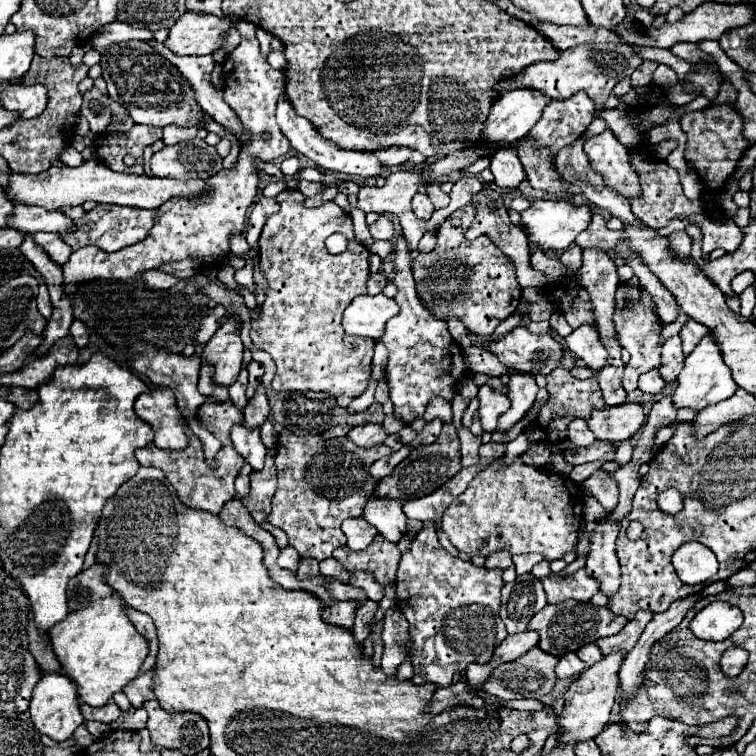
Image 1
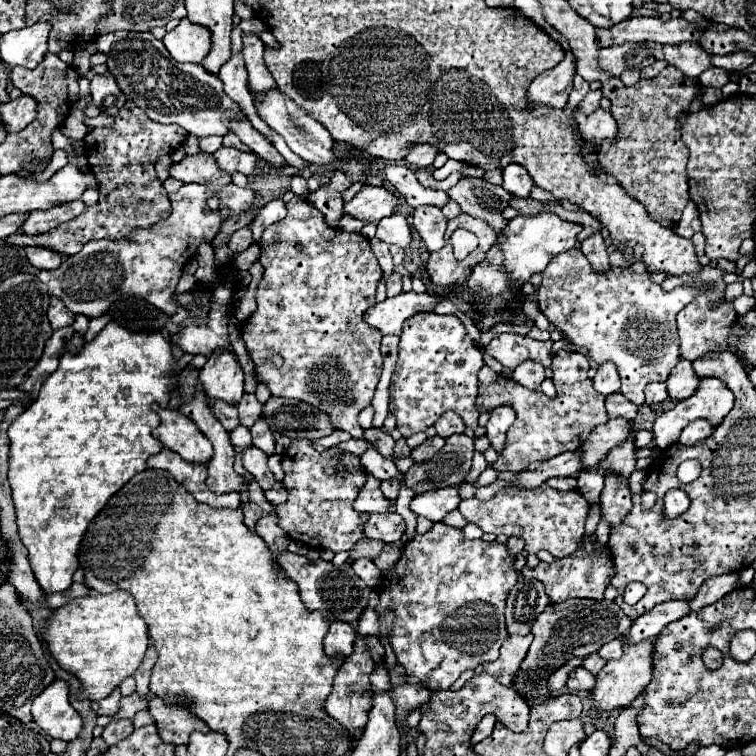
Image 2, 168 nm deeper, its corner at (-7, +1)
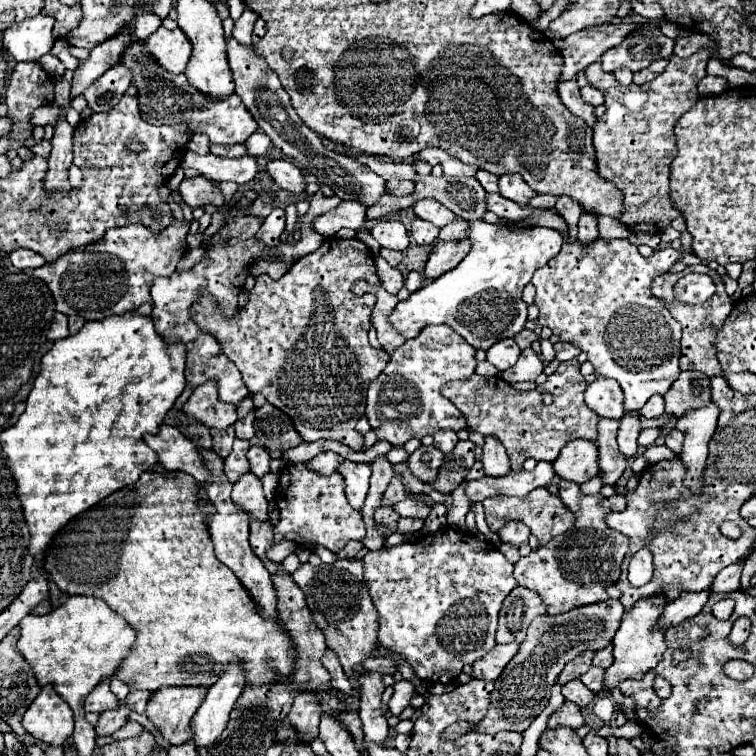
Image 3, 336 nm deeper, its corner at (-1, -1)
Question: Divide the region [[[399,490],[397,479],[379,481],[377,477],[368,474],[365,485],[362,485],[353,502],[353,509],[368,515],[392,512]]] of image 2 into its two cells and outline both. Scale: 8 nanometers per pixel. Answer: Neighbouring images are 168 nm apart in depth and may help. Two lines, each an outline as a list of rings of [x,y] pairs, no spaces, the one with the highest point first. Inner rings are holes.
[[[370,474],[366,475],[365,485],[362,485],[357,498],[353,502],[356,512],[368,515],[374,513],[389,513],[394,511],[394,503],[387,500],[380,489],[381,481]]]
[[[397,479],[394,480],[382,480],[380,484],[381,492],[383,495],[386,495],[387,500],[392,501],[392,503],[396,503],[396,498],[399,495],[400,484]]]

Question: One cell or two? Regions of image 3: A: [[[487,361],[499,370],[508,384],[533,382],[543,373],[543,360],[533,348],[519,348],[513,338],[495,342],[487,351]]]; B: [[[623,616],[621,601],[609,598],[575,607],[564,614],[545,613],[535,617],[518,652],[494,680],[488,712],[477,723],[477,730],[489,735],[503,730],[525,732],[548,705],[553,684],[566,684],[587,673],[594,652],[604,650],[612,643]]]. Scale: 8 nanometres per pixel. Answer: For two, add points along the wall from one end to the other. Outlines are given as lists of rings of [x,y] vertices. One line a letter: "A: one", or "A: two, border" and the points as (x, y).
A: two, border (522, 349), (516, 362), (511, 367), (500, 372)
B: two, border (593, 653), (589, 649), (583, 650), (571, 659), (556, 677), (556, 682)

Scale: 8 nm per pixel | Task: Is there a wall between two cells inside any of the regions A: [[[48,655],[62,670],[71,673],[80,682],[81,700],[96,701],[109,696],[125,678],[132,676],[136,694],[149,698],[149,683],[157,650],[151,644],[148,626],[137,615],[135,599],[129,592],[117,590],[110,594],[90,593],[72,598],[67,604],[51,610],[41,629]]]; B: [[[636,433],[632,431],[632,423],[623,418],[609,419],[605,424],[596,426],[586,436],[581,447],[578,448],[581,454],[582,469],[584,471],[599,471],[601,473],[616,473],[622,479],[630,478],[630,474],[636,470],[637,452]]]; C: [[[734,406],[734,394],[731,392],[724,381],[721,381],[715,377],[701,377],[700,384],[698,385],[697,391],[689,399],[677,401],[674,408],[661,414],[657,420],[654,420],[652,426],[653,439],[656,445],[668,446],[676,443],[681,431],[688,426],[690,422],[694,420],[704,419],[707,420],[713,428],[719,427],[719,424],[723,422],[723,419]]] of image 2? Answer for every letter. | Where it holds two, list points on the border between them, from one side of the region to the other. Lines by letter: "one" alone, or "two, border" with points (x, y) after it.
A: two, border (150, 643), (142, 659), (132, 675)
B: two, border (632, 433), (617, 443), (608, 452), (603, 461), (592, 469)
C: one

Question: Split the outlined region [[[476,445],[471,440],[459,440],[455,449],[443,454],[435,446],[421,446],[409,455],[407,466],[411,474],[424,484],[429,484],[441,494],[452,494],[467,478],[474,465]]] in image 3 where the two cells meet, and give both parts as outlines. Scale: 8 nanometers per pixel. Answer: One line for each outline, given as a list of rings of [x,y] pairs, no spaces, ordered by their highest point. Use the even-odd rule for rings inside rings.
[[[459,440],[455,449],[451,449],[444,455],[443,465],[439,467],[434,482],[430,482],[431,488],[435,488],[441,494],[452,494],[467,478],[471,466],[474,465],[476,445],[471,440]]]
[[[421,446],[409,455],[407,466],[411,474],[424,484],[435,481],[439,467],[443,465],[444,454],[435,446]]]

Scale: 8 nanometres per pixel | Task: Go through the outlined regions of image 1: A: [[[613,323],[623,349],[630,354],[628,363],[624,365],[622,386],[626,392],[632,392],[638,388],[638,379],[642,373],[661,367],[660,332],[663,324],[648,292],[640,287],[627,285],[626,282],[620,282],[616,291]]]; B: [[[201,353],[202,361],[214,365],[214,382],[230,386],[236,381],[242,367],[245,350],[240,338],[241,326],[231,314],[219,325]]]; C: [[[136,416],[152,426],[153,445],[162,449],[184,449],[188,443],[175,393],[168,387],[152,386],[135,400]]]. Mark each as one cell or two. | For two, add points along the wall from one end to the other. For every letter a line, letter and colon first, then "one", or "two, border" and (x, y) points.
A: one
B: one
C: one

